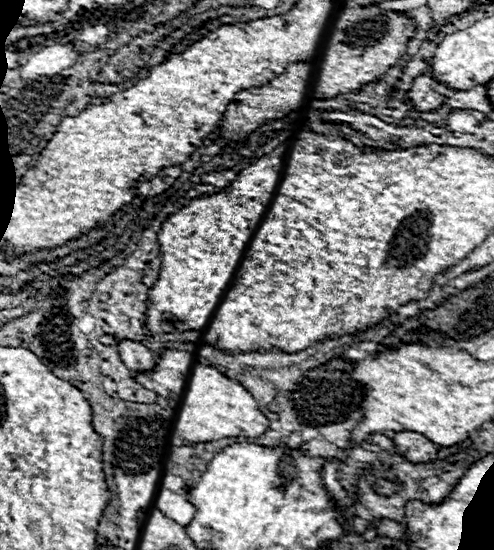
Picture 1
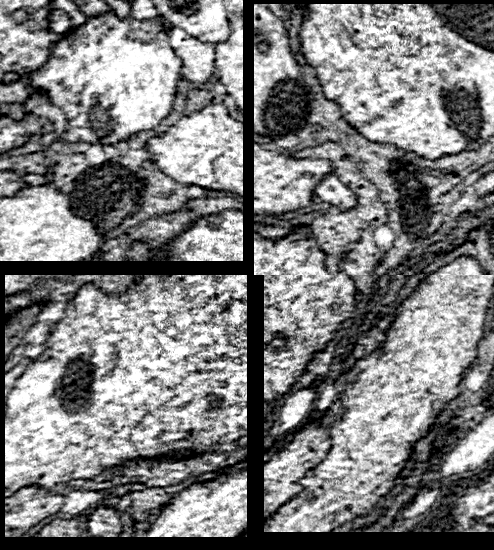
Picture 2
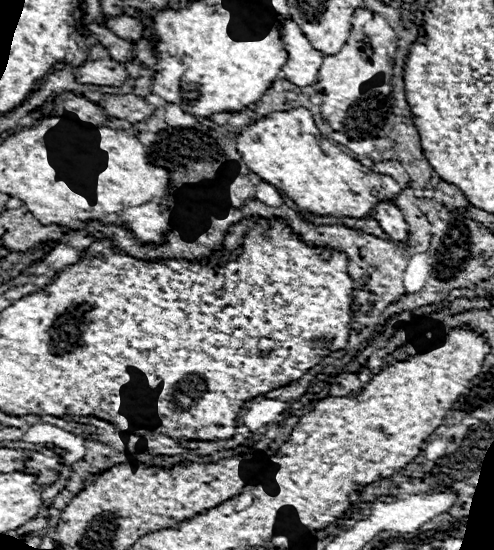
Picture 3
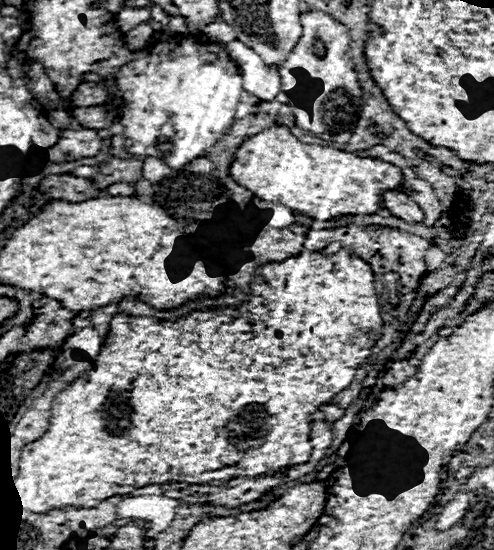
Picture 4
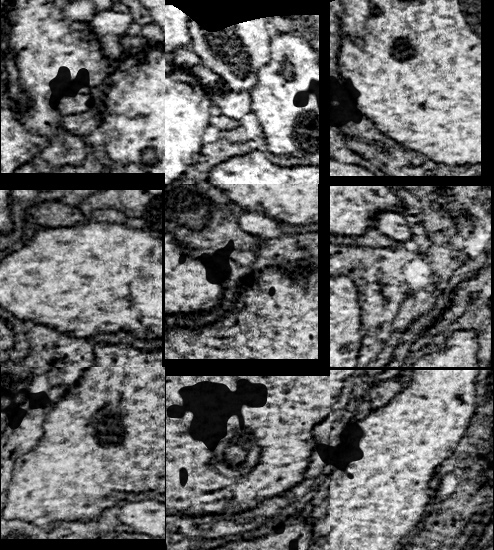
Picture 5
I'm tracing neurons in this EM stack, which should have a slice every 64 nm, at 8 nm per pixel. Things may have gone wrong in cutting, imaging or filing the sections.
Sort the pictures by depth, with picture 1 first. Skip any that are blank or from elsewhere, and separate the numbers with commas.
1, 2, 3, 4, 5

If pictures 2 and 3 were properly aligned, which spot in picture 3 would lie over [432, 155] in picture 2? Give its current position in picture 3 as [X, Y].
[488, 205]

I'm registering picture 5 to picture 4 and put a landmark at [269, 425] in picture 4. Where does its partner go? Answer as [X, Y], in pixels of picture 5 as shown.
[259, 447]

